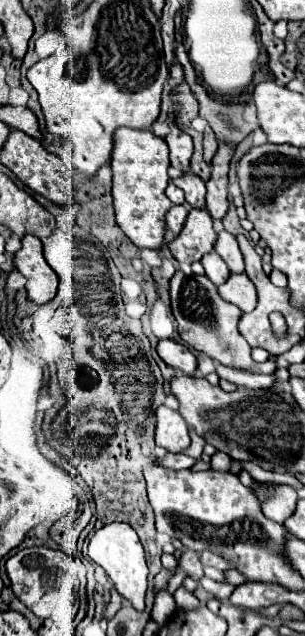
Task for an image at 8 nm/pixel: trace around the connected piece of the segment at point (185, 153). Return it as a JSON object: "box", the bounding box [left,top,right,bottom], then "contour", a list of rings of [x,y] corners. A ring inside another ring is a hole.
{"box":[165,118,193,172],"contour":[[[171,118],[171,124],[169,126],[171,126],[171,132],[167,134],[165,142],[169,144],[171,166],[175,166],[181,172],[185,172],[185,170],[189,170],[189,158],[193,154],[191,136],[179,128],[179,124],[175,122],[175,118]]]}

